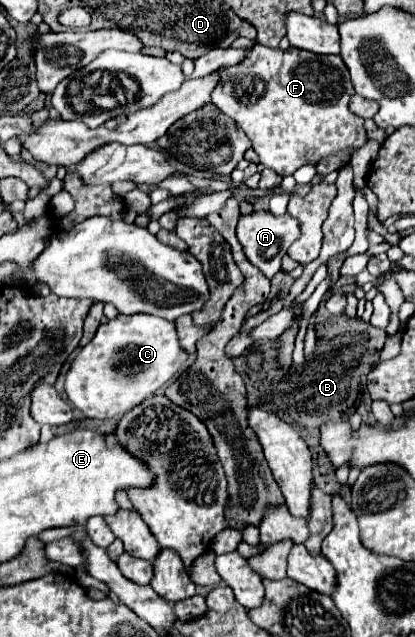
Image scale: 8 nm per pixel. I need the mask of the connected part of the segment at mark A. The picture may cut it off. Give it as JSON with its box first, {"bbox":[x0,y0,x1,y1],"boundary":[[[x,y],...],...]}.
{"bbox":[237,211,299,277],"boundary":[[[253,211],[249,215],[241,215],[237,223],[237,237],[243,245],[243,251],[247,259],[259,267],[259,271],[265,277],[273,277],[281,269],[281,259],[287,253],[289,245],[299,237],[299,221],[291,217],[289,213],[285,215],[273,215],[271,211]]]}

